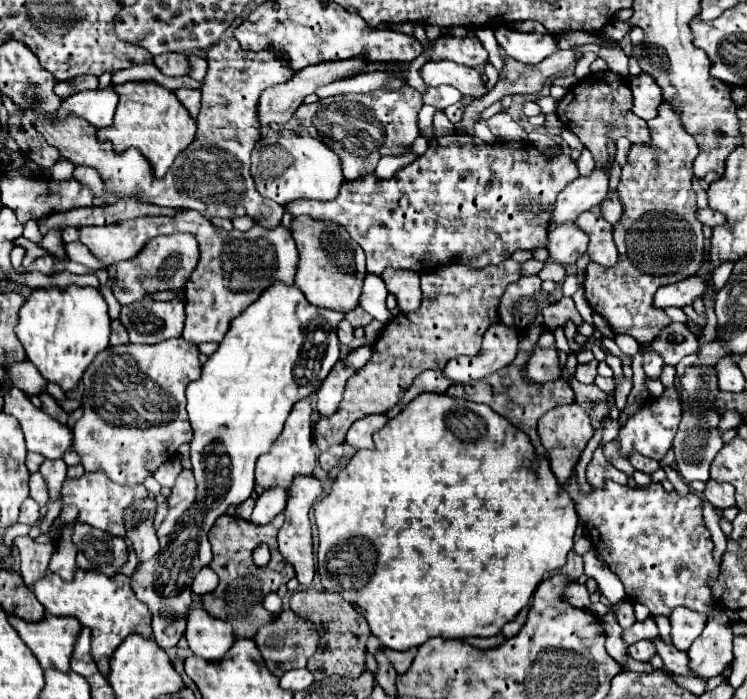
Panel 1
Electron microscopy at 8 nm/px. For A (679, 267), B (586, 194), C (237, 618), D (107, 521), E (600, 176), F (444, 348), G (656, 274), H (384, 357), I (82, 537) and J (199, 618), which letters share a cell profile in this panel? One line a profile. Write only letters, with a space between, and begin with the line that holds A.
A G
B E
C
D
F H
I
J

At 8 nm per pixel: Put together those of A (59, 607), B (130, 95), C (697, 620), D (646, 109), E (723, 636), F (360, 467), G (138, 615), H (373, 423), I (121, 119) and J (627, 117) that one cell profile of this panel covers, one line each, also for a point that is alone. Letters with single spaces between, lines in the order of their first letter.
A G
B I
C
D
E
F
H
J

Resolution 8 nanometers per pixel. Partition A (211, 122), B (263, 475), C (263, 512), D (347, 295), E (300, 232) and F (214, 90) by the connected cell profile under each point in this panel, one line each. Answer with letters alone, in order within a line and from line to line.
A F
B
C
D E

